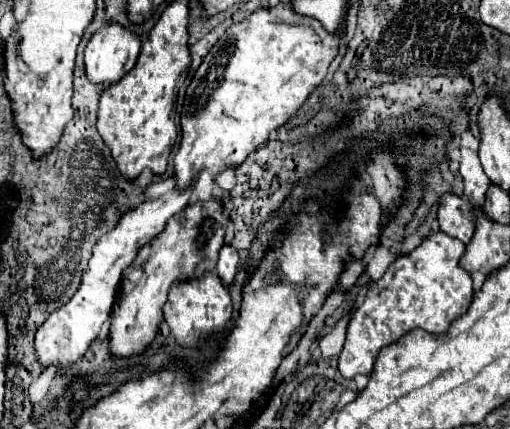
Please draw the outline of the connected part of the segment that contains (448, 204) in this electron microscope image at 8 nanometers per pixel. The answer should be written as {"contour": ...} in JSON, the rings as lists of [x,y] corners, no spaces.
{"contour":[[[454,192],[442,194],[440,208],[438,208],[438,222],[440,222],[442,232],[468,244],[474,234],[472,218],[474,218],[472,206],[464,196],[456,196]]]}

